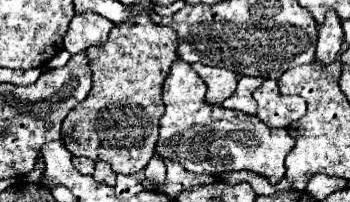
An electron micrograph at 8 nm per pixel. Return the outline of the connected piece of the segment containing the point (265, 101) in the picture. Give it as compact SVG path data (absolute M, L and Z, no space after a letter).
M266 79L262 87L254 91L254 99L258 103L256 117L272 129L286 129L306 113L306 101L300 95L282 95L278 83L272 79Z

